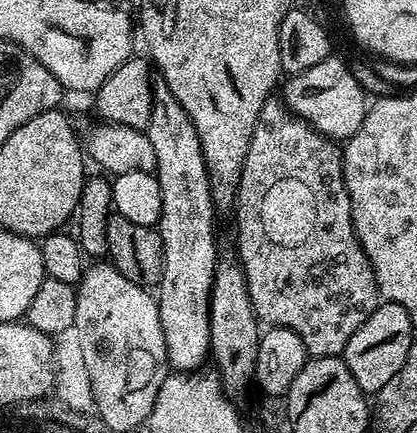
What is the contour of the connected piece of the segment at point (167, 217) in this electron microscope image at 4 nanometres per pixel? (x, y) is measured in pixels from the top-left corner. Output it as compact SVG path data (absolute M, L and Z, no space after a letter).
M162 81L152 84L152 112L146 132L151 145L154 145L154 155L157 157L154 174L162 193L162 213L158 230L164 242L164 271L160 274L158 284L158 302L164 344L168 354L166 363L173 372L187 373L199 368L203 364L200 362L204 358L207 360L210 355L208 310L210 309L210 293L218 266L216 231L212 228L214 204L208 184L208 170L202 157L202 145L198 141L194 121L190 121L186 109L182 109L178 97L174 97L174 93L170 93L170 89Z

